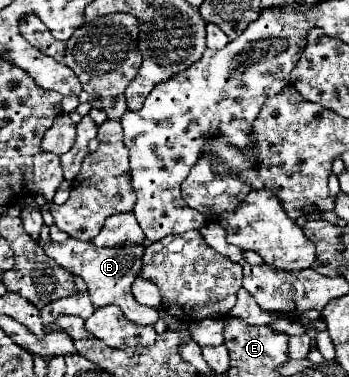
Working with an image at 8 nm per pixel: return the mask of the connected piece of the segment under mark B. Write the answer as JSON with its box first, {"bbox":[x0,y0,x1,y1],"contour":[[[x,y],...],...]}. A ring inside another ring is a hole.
{"bbox":[39,239,159,325],"contour":[[[67,239],[63,243],[43,243],[39,241],[39,247],[43,247],[45,255],[49,255],[59,267],[67,269],[73,275],[79,275],[87,287],[89,287],[89,295],[91,295],[91,303],[95,307],[103,307],[103,305],[119,305],[121,311],[125,313],[125,317],[131,323],[139,323],[139,325],[153,325],[159,319],[159,311],[143,307],[135,301],[133,293],[131,293],[131,283],[133,279],[139,277],[139,271],[143,267],[143,251],[145,251],[145,243],[125,243],[119,247],[95,247],[91,241],[79,241],[79,239]]]}

